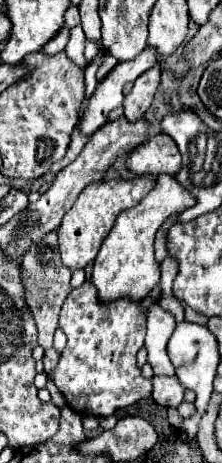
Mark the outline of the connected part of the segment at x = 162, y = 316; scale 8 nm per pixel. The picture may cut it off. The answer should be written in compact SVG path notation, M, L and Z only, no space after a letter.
M152 303L146 311L146 351L148 363L154 369L154 375L174 375L174 367L166 355L166 343L176 327L174 317L164 311L158 303Z

